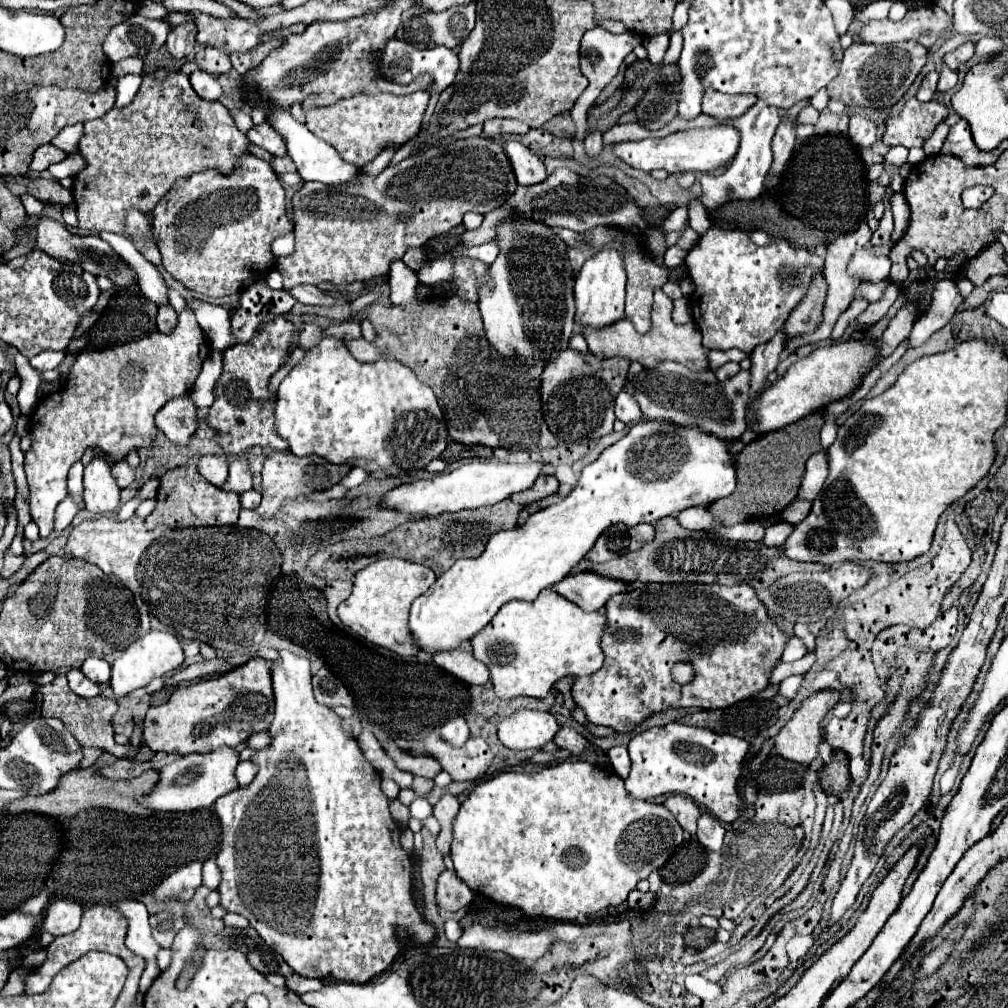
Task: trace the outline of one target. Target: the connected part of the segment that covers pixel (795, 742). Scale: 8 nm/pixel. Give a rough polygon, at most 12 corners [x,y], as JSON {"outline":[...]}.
{"outline":[[833,689],[813,693],[775,737],[781,757],[811,763]]}

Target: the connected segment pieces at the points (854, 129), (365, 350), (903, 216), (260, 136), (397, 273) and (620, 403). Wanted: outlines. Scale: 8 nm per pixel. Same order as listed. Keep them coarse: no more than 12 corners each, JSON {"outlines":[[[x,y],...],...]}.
{"outlines":[[[851,115],[849,137],[859,147],[877,141],[867,115]],[[355,339],[345,343],[361,363],[375,363],[379,349],[369,341]],[[893,193],[891,211],[895,229],[897,243],[909,225],[909,205],[903,193]],[[269,123],[253,127],[249,141],[285,157],[285,141]],[[393,261],[393,305],[415,301],[417,275],[403,261]],[[617,395],[615,415],[625,425],[643,419],[637,401]]]}

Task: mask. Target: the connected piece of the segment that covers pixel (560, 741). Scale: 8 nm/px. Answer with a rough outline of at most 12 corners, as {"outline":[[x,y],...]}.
{"outline":[[561,727],[555,745],[581,755],[589,741],[571,727]]}

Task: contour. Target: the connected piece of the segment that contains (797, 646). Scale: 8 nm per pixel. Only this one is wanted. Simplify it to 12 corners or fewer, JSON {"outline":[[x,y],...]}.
{"outline":[[791,637],[781,661],[797,661],[807,655],[799,637]]}

